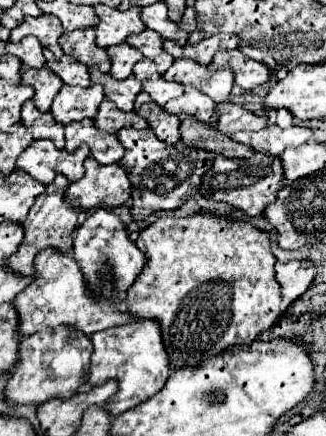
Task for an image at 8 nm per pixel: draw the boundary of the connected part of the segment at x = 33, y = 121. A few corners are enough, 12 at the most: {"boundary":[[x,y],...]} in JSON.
{"boundary":[[32,100],[22,106],[22,124],[34,140],[64,148],[64,126]]}

